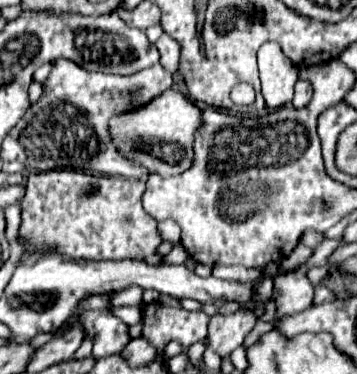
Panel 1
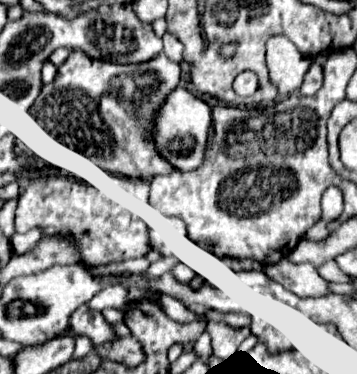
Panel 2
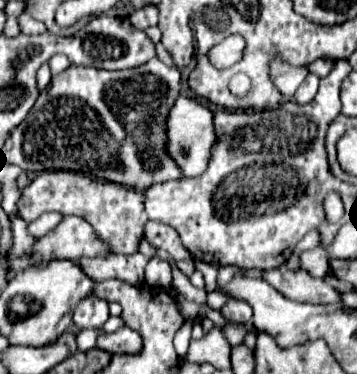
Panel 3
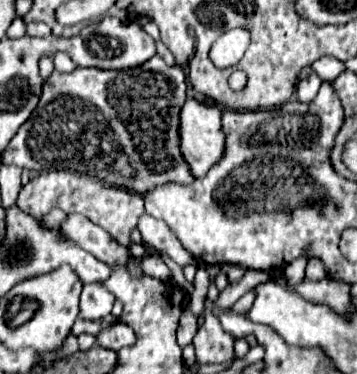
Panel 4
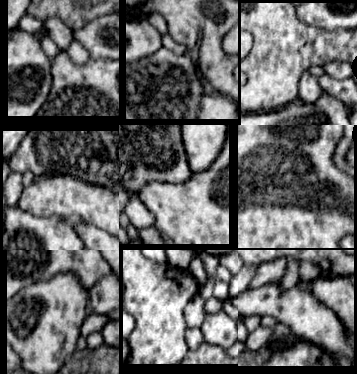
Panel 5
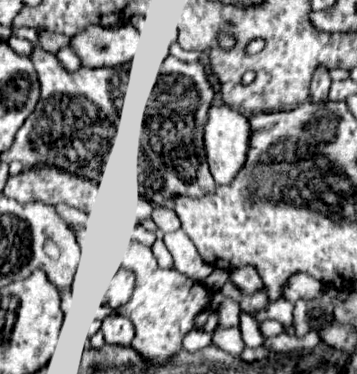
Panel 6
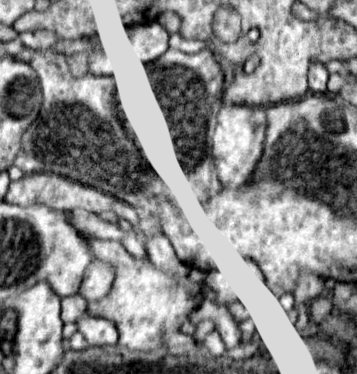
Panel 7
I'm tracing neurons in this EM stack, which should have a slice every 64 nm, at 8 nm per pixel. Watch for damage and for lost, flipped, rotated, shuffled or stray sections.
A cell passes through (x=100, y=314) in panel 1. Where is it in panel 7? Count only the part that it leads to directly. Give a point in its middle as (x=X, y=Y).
(x=99, y=278)

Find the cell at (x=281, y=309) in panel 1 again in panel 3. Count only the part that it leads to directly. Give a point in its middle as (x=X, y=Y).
(x=298, y=285)

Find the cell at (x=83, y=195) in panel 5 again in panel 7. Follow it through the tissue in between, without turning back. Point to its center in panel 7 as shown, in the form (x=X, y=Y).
(x=58, y=192)

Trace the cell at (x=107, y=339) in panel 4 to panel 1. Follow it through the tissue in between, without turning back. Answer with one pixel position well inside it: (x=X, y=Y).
(x=141, y=352)

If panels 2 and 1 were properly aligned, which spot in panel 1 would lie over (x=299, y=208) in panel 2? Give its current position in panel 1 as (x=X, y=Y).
(x=296, y=212)

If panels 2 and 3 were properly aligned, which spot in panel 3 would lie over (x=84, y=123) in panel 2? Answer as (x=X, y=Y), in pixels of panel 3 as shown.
(x=79, y=130)

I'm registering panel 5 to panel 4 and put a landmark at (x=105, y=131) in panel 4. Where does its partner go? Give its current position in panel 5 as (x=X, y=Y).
(x=107, y=136)

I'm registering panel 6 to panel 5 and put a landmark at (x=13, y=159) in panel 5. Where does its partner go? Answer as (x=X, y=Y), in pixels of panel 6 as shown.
(x=1, y=152)

